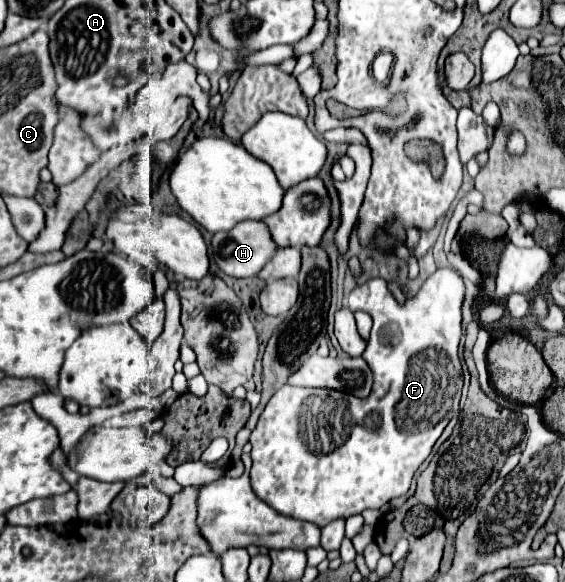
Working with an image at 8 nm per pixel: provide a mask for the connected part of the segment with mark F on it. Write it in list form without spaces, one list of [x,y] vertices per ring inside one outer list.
[[[439,268],[423,282],[419,292],[403,304],[395,300],[383,278],[371,278],[363,286],[353,288],[347,299],[351,312],[363,310],[373,318],[371,338],[363,352],[363,360],[373,372],[373,390],[367,398],[355,398],[329,388],[279,388],[251,432],[253,492],[279,514],[313,522],[319,528],[341,516],[381,508],[389,500],[407,494],[415,470],[431,454],[449,418],[459,414],[463,374],[457,350],[463,334],[463,294],[463,280],[451,268]]]

